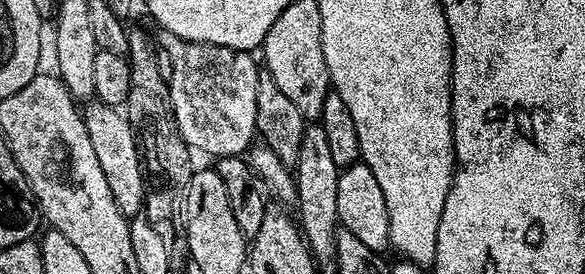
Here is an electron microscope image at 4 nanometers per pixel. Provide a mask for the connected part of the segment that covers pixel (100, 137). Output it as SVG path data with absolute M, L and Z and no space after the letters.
M98 102L88 103L82 109L82 114L85 130L89 130L89 142L93 142L97 162L109 182L109 190L113 193L113 200L117 202L117 210L121 210L121 214L128 218L140 215L144 211L145 169L141 163L139 143L135 140L131 123L120 109Z

